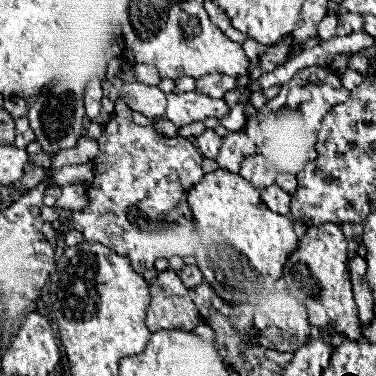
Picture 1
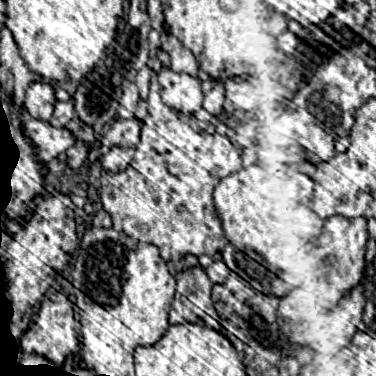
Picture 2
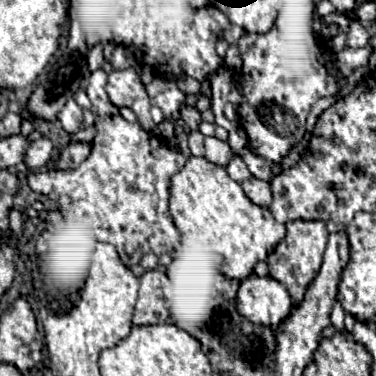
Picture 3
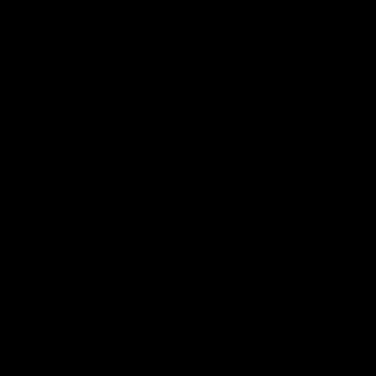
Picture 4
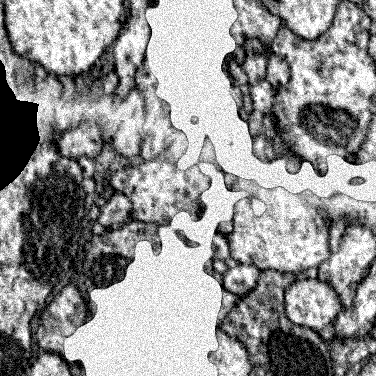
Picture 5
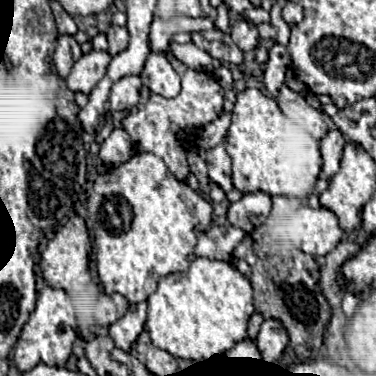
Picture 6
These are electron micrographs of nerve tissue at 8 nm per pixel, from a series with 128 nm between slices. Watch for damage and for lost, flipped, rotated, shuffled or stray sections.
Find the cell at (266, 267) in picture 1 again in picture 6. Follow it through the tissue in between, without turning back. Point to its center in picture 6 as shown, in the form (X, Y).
(271, 154)

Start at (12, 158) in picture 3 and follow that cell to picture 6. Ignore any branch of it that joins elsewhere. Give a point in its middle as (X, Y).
(89, 69)

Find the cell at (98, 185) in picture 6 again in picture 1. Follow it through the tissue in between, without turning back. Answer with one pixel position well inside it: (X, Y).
(102, 307)

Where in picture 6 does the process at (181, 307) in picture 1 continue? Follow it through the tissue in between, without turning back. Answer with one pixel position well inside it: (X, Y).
(219, 243)

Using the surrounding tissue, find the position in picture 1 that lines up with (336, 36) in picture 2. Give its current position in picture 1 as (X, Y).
(297, 41)

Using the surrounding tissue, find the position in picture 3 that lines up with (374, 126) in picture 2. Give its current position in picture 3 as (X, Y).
(326, 134)

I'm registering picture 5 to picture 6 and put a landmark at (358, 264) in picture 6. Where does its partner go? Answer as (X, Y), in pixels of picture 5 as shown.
(355, 330)

